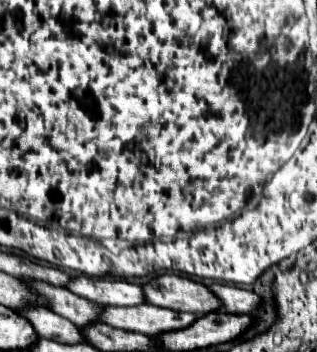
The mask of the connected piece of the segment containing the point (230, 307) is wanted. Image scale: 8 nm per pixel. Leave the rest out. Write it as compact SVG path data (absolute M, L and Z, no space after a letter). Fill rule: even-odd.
M214 283L210 285L210 291L220 299L224 313L236 313L236 315L250 313L260 303L260 297L256 293L240 289L236 285Z

